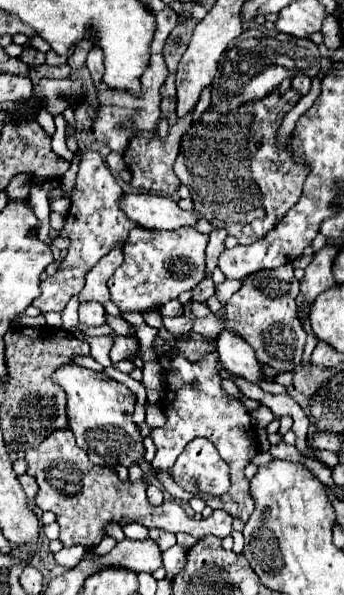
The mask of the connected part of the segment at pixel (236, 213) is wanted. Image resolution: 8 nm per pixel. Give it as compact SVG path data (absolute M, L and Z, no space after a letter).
M289 90L285 96L279 96L275 92L259 102L249 102L247 106L243 106L243 110L237 110L227 118L215 114L213 110L207 110L201 122L183 136L181 152L175 162L177 178L191 190L195 210L201 214L201 218L209 220L215 228L225 228L229 236L235 236L239 240L239 244L251 244L259 238L265 238L265 234L299 200L303 182L309 174L309 166L303 162L295 162L287 148L279 150L275 144L275 136L283 116L299 102L299 98L301 96L295 90Z

